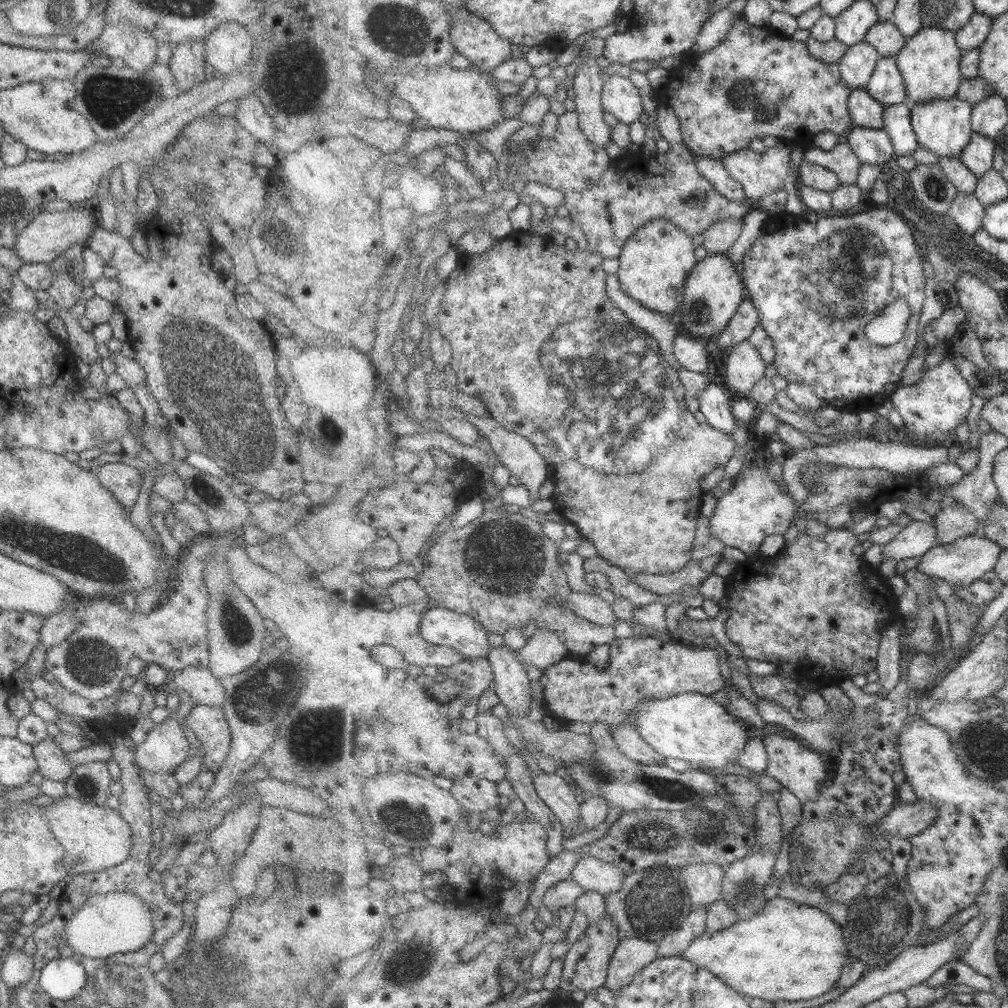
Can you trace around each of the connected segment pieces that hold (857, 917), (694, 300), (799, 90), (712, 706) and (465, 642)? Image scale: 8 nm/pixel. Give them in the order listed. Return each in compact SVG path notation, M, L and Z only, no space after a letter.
M891 871L889 876L887 878L881 877L879 880L876 880L875 882L866 884L866 887L864 888L864 891L860 894L860 897L850 905L850 915L848 918L848 923L846 925L841 926L843 929L843 938L846 939L846 949L848 956L851 958L857 958L858 960L864 961L866 964L869 964L871 966L872 970L873 968L877 967L883 967L889 963L892 963L894 960L897 960L899 956L901 956L901 953L908 949L909 947L913 946L929 946L930 944L933 944L935 942L941 942L942 940L947 940L952 934L954 934L956 931L962 930L963 925L962 924L956 924L956 928L952 928L948 931L941 931L944 930L944 925L949 926L951 922L946 922L946 924L941 925L940 927L930 927L926 923L926 910L924 909L924 906L918 901L918 898L914 895L912 886L906 881L906 876L904 876L902 879L895 879L893 872Z
M707 253L705 258L699 261L697 266L694 266L687 281L686 297L678 310L683 331L687 335L691 334L694 338L699 338L706 342L713 334L720 335L727 330L727 325L730 325L730 320L737 314L738 308L742 305L743 298L745 298L744 280L741 280L740 272L740 265L733 262L727 253Z
M742 13L738 14L733 29L731 29L731 32L729 32L729 35L726 36L721 45L713 48L713 50L709 52L701 54L693 64L683 66L683 68L675 68L671 74L673 74L673 80L678 82L678 84L664 87L665 92L667 92L667 100L676 113L676 116L680 119L684 141L691 152L697 156L710 156L716 159L723 159L741 149L748 148L752 140L765 138L765 136L775 136L794 141L798 140L799 143L808 143L810 138L820 132L829 131L835 134L835 136L843 134L843 132L851 126L851 123L854 122L850 112L850 97L853 89L848 85L848 82L843 79L842 68L839 66L839 63L827 64L827 62L821 62L821 60L813 58L805 42L798 42L793 38L783 36L772 26L755 26L747 22Z
M681 693L664 699L643 699L636 706L636 717L632 720L632 723L641 738L662 757L689 760L692 768L697 768L697 770L734 765L731 762L737 758L737 754L743 752L745 744L749 741L747 740L745 723L732 715L729 709L717 704L712 695L701 693Z
M445 607L429 609L419 631L428 643L449 646L465 659L488 658L493 649L489 646L488 630L480 622Z

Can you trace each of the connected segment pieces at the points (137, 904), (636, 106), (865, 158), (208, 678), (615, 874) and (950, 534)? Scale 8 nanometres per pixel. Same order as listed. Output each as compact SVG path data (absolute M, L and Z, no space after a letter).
M109 892L89 897L68 919L61 937L75 956L83 955L92 959L110 957L115 953L133 953L143 948L153 932L150 912L134 894Z
M622 72L610 76L602 92L604 110L625 124L638 122L643 114L643 100L637 86Z
M855 127L848 134L847 142L860 156L862 165L885 167L889 160L894 160L897 156L893 141L884 128Z
M185 666L170 674L176 683L175 689L185 691L197 704L220 706L223 702L223 689L216 676L213 676L207 667Z
M583 853L572 872L572 879L585 890L607 896L616 893L627 874L618 866L605 862L589 853Z
M956 503L940 510L934 517L939 534L936 546L949 545L959 538L973 535L979 528L977 516L963 504Z

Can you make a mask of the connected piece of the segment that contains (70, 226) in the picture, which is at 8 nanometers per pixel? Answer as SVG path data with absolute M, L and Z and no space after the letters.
M93 202L71 205L63 211L40 211L28 222L28 225L17 235L12 249L23 263L49 264L63 254L72 244L85 248L93 230L99 226L99 216Z

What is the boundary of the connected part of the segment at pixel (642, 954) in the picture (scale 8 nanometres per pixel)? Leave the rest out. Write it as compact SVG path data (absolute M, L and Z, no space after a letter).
M635 937L624 938L617 947L610 964L608 981L604 984L615 992L625 989L645 968L659 956L660 945L656 941Z

